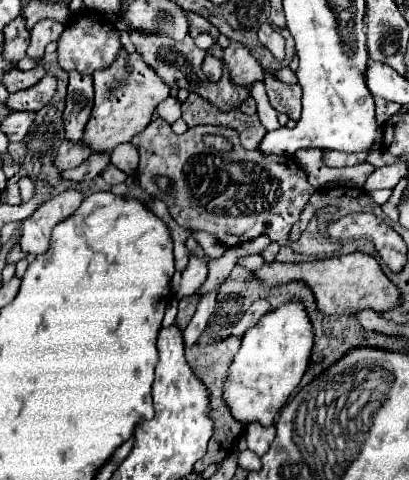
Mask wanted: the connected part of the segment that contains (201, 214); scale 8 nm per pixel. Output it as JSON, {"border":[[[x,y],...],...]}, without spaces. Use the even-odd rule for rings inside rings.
{"border":[[[157,117],[153,119],[137,137],[131,139],[131,143],[139,149],[139,167],[137,167],[137,181],[139,185],[149,193],[157,197],[157,187],[153,185],[155,175],[167,175],[173,181],[173,193],[165,197],[165,203],[169,207],[171,217],[185,229],[195,229],[195,231],[207,231],[215,239],[219,239],[225,247],[235,247],[245,241],[251,241],[259,235],[267,235],[271,241],[277,241],[279,245],[287,245],[287,235],[293,223],[299,219],[299,213],[307,205],[309,197],[315,193],[315,189],[307,181],[307,173],[301,171],[301,167],[295,163],[293,157],[285,155],[265,155],[259,149],[247,151],[243,149],[239,141],[239,133],[231,127],[223,125],[197,125],[193,129],[187,129],[183,135],[173,133],[171,125]],[[205,133],[219,133],[225,135],[231,143],[233,149],[229,153],[221,153],[217,149],[205,147],[203,145],[203,135]]]}

